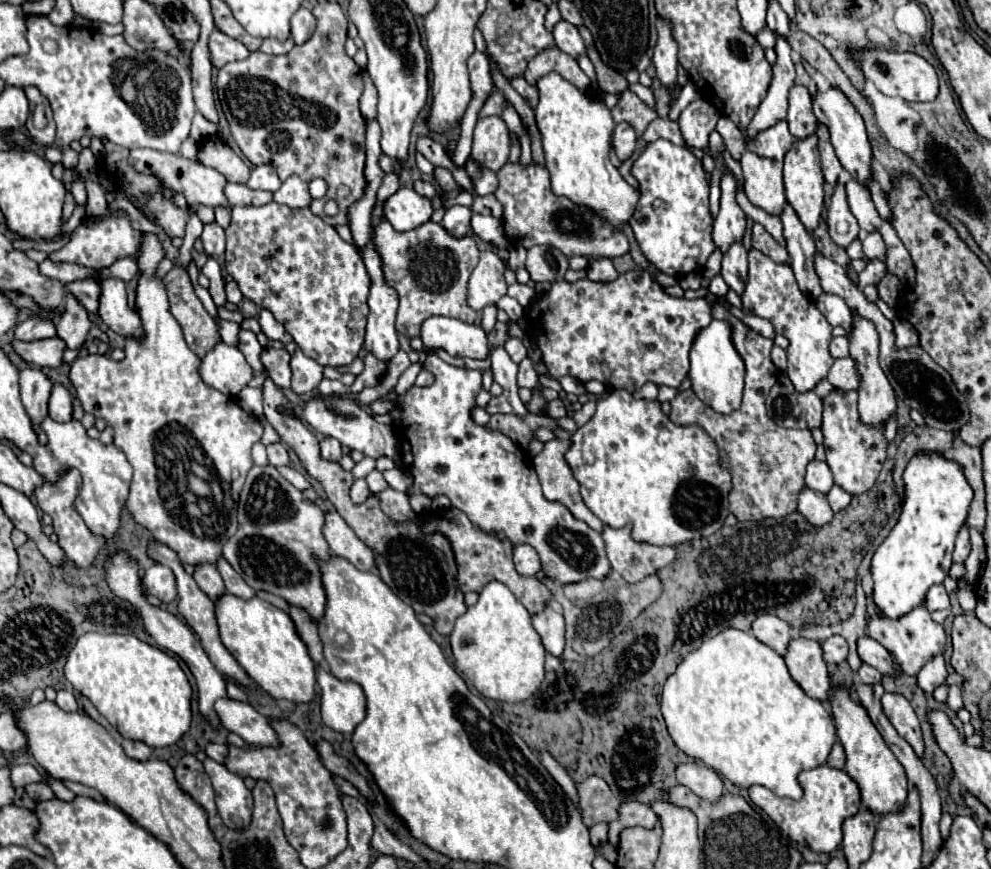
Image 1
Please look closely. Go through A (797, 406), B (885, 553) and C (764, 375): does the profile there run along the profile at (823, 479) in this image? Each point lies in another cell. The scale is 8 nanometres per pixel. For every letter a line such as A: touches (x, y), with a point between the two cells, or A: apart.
A: apart
B: apart
C: touches (805, 471)

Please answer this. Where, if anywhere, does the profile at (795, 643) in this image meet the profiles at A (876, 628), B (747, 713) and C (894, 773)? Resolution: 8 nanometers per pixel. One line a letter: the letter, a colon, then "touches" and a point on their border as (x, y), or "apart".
A: apart
B: touches (800, 685)
C: touches (828, 693)

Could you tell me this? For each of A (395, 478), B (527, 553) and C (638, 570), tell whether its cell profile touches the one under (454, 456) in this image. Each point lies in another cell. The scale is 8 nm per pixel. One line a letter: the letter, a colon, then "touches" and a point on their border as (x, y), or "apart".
A: touches (410, 475)
B: touches (534, 549)
C: touches (606, 553)

